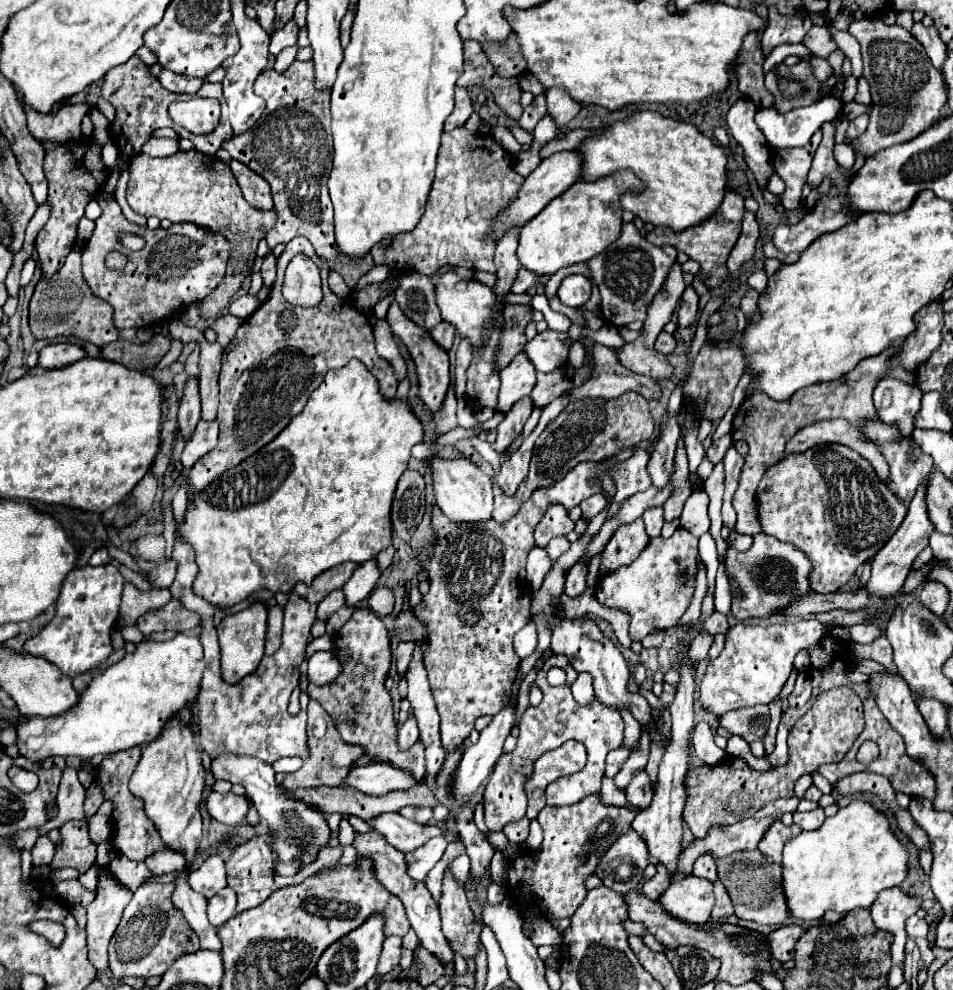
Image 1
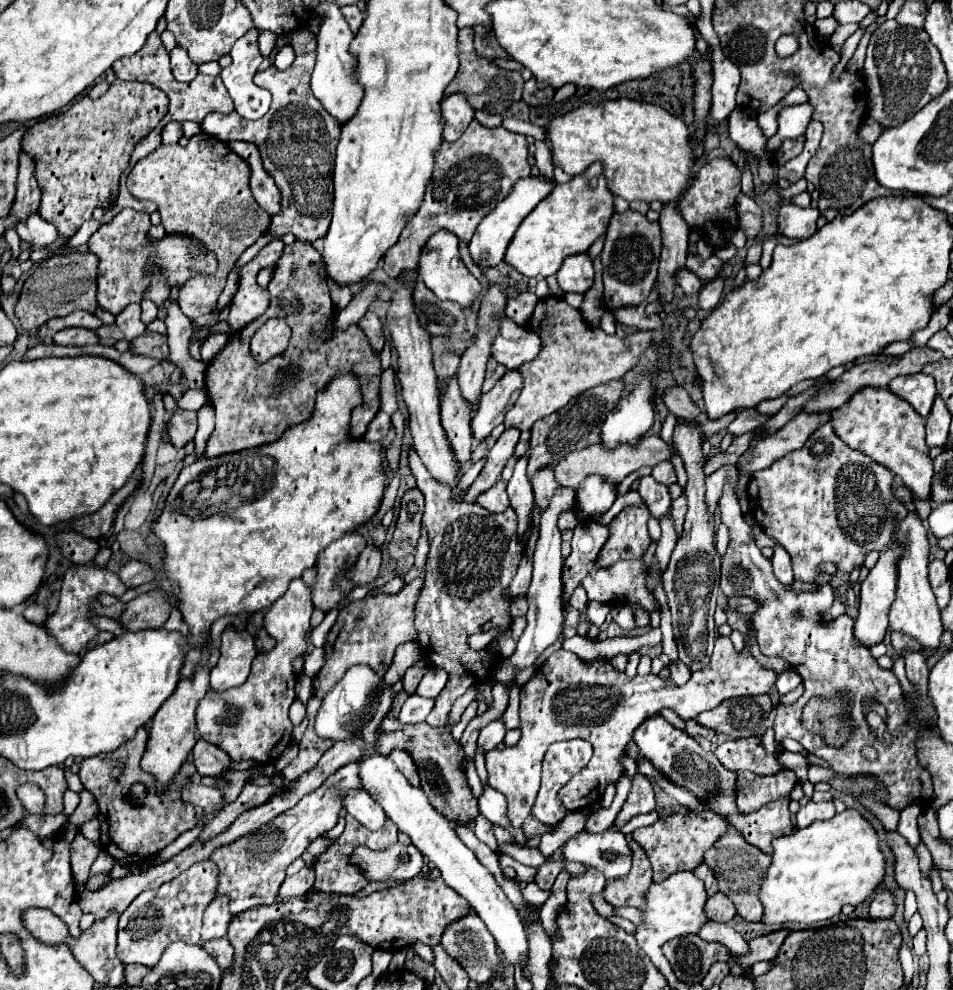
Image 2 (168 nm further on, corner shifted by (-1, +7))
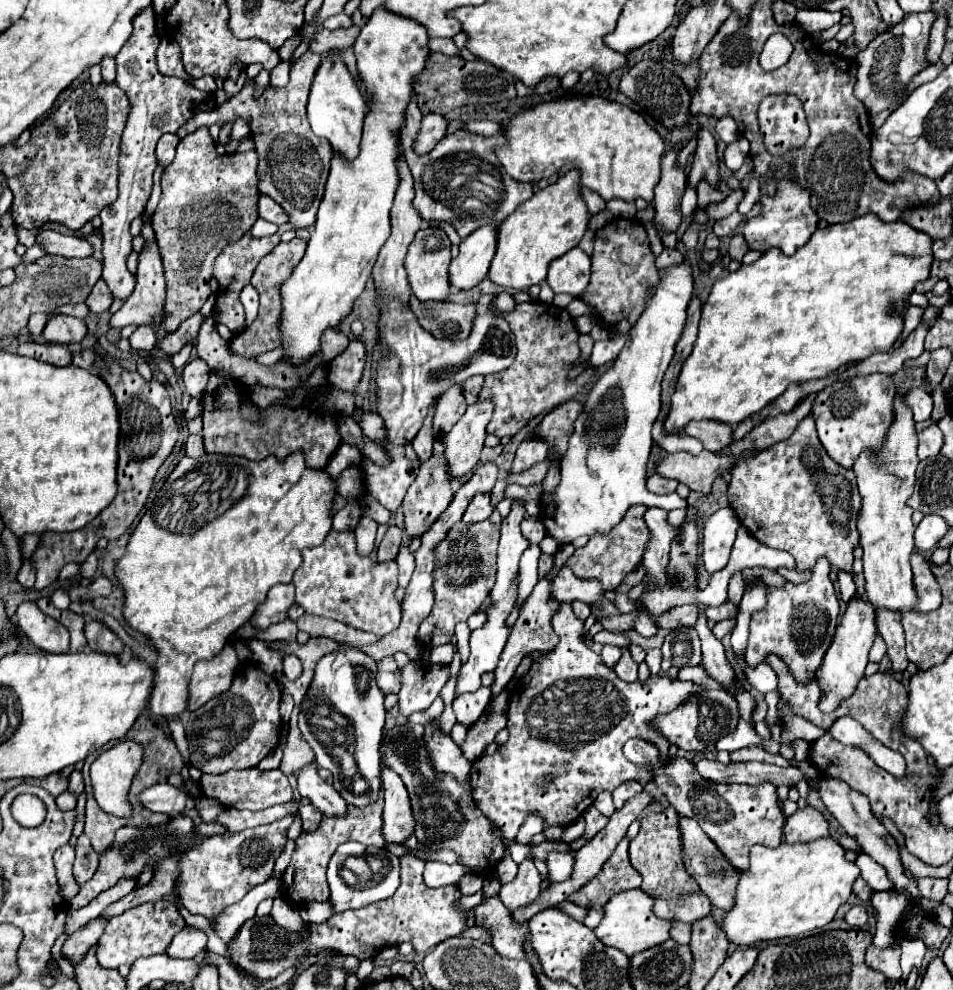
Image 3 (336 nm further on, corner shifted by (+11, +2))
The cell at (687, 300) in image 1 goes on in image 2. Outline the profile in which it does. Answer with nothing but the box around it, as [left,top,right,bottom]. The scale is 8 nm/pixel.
[675,266,703,294]

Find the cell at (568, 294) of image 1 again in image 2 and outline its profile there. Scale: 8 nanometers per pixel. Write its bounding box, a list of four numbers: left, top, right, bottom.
[557,254,593,292]

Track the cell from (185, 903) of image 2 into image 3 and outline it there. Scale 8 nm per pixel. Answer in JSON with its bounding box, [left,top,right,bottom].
[97,881,185,969]

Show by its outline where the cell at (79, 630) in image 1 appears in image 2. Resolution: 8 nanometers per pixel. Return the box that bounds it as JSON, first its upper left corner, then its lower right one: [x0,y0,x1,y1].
[45,566,127,652]

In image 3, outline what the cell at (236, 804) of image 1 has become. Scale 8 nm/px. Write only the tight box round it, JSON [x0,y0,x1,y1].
[141,783,185,817]

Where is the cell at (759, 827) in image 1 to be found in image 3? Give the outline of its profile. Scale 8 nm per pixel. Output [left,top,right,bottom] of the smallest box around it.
[629,807,699,899]

